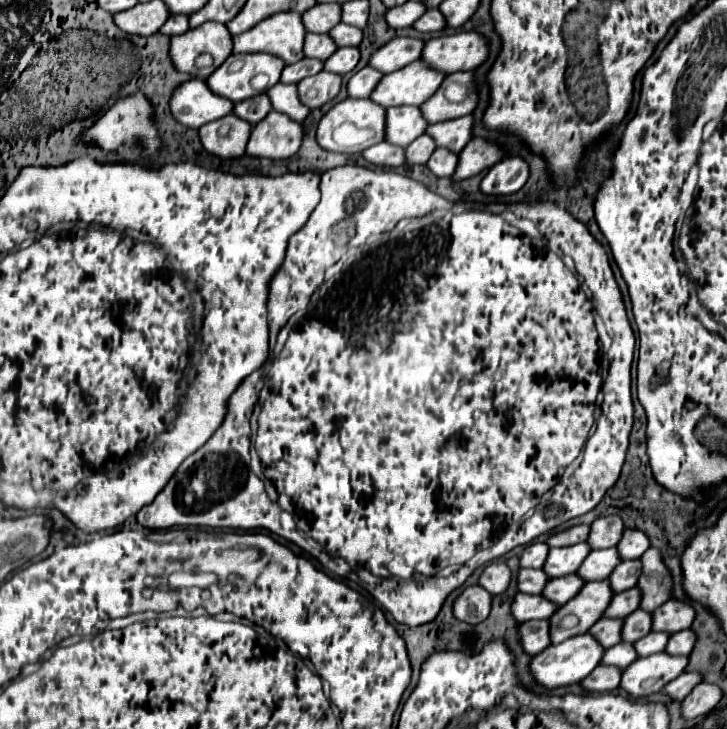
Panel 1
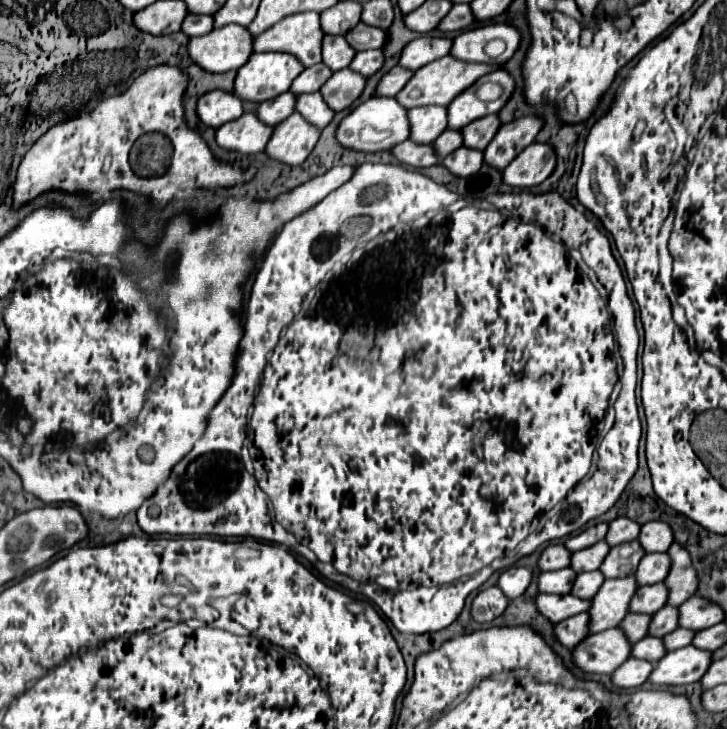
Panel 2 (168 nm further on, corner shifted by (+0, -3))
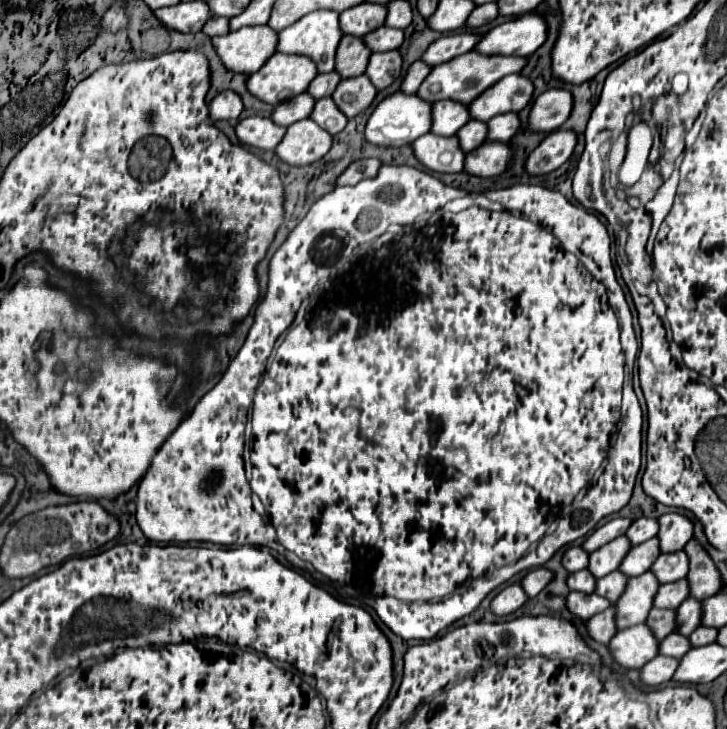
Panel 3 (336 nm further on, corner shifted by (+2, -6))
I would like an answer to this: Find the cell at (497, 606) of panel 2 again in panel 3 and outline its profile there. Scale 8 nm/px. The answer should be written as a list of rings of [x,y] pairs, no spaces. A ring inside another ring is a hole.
[[[510,584],[494,596],[494,600],[490,602],[490,610],[496,616],[506,616],[506,614],[518,610],[524,602],[526,602],[526,594],[520,588],[520,584]]]

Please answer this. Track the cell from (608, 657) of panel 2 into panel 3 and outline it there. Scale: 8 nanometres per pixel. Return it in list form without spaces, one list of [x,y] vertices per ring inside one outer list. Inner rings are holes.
[[[638,624],[618,630],[616,636],[612,636],[612,640],[608,642],[608,648],[612,660],[622,668],[638,670],[658,654],[658,640],[654,640],[646,624]]]

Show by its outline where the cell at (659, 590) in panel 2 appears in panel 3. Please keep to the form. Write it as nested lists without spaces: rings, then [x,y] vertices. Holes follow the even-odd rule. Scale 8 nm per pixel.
[[[686,580],[662,584],[658,588],[658,596],[654,596],[654,606],[656,608],[678,608],[688,598],[688,584]]]

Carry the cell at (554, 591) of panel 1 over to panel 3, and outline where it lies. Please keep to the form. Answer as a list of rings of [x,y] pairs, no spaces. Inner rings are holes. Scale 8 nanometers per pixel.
[[[610,572],[602,578],[598,578],[598,584],[594,588],[594,594],[608,598],[610,602],[616,602],[620,598],[620,594],[624,592],[628,578],[622,572]]]

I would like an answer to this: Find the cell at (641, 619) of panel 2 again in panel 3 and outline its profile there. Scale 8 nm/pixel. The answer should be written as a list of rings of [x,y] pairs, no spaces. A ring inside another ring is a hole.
[[[652,608],[650,616],[646,618],[646,624],[650,624],[650,630],[654,632],[654,636],[658,636],[658,640],[662,640],[662,636],[668,636],[670,632],[674,632],[674,628],[676,628],[674,616],[676,616],[676,610]]]

